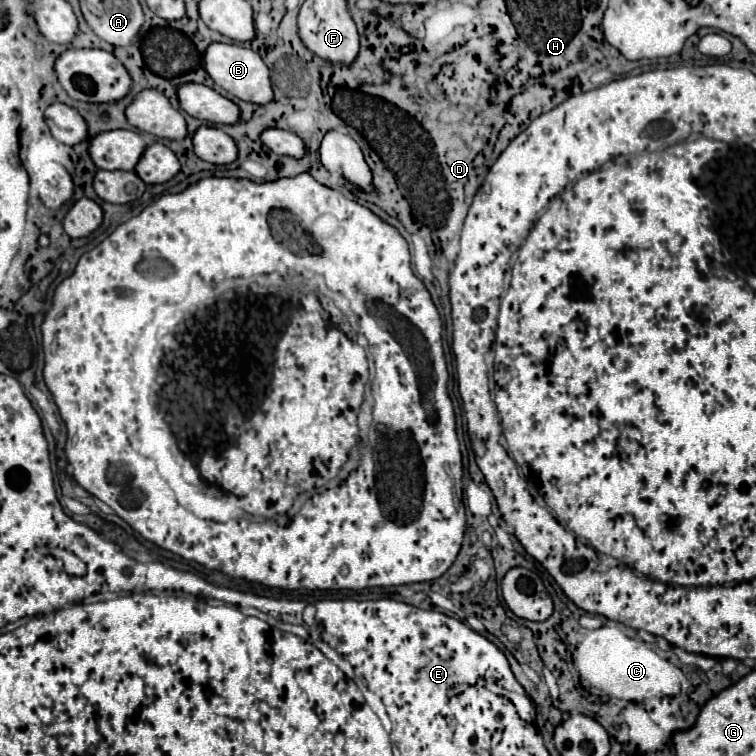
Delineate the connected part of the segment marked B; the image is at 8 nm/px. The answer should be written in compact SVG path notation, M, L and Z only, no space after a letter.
M214 42L208 46L206 56L204 56L204 68L210 74L210 78L224 88L228 94L244 100L244 102L252 102L252 104L268 104L274 98L272 92L272 84L270 84L270 74L268 74L268 66L262 62L262 58L244 46L238 44L220 44Z

